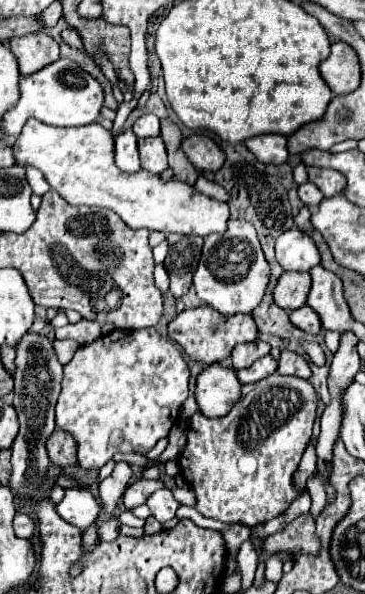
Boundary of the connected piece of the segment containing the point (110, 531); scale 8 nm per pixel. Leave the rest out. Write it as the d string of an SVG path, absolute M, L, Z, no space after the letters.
M115 516L107 518L107 520L99 526L99 538L101 538L103 542L111 542L111 540L115 540L117 536L135 536L135 538L141 538L143 534L145 534L143 528L129 528L129 526L125 526L125 524L121 524Z

